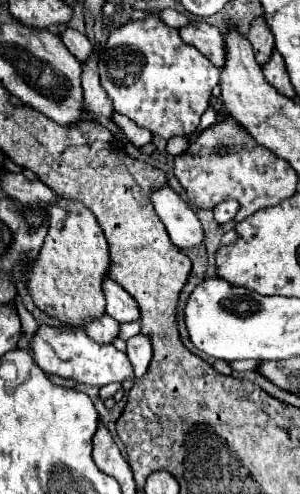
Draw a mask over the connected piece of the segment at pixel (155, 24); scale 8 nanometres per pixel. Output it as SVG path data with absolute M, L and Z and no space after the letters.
M147 17L141 21L129 21L109 35L99 53L99 77L117 113L123 113L139 127L147 127L149 131L171 139L175 135L191 137L195 133L203 111L209 107L211 89L219 83L219 69L215 69L215 65L211 65L211 61L207 61L207 57L195 47L185 45L177 29L167 27L157 17Z

